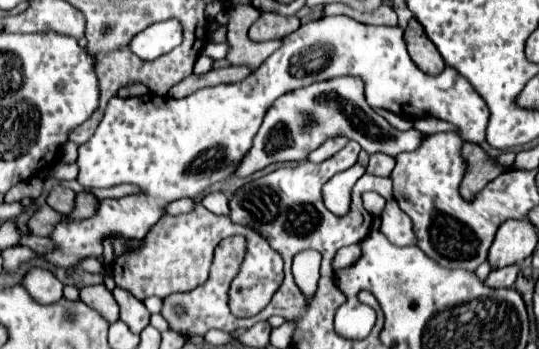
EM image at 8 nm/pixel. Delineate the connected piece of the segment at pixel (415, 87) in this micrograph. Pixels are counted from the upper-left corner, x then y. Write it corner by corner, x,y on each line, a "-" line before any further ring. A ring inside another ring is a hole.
323,16
319,20
313,20
309,24
303,24
299,30
289,34
283,40
283,46
271,54
261,68
257,68
249,78
237,82
237,84
219,84
211,88
203,88
193,92
187,98
175,100
171,96
157,96
157,94
145,94
137,98
119,98
113,96
109,100
107,112
97,126
93,138
79,146
79,182
89,188
111,188
121,182
131,182
141,188
135,196
123,196
119,200
101,200
99,208
93,216
75,220
67,218
49,234
49,238
55,244
55,250
45,254
43,258
59,268
75,268
83,258
101,256
101,242
107,236
125,236
125,238
145,238
149,228
157,224
157,220
165,214
165,208
179,198
195,198
203,190
207,190
211,184
225,180
233,176
237,170
241,158
251,148
251,142
263,122
263,116
267,108
283,94
293,92
295,88
309,86
313,82
329,80
335,76
357,76
365,84
365,98
371,108
385,108
391,110
411,122
419,118
437,118
453,124
457,128
457,136
461,136
463,142
481,144
485,140
485,128
489,122
489,108
481,96
477,96
475,88
465,82
453,68
445,68
439,76
429,76
421,72
413,60
409,60
405,42
403,42
403,30
399,26
367,26
359,24
347,16

